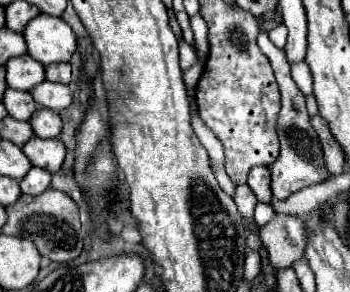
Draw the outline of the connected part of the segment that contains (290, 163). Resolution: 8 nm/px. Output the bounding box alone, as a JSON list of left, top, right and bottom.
[258,30,326,200]

